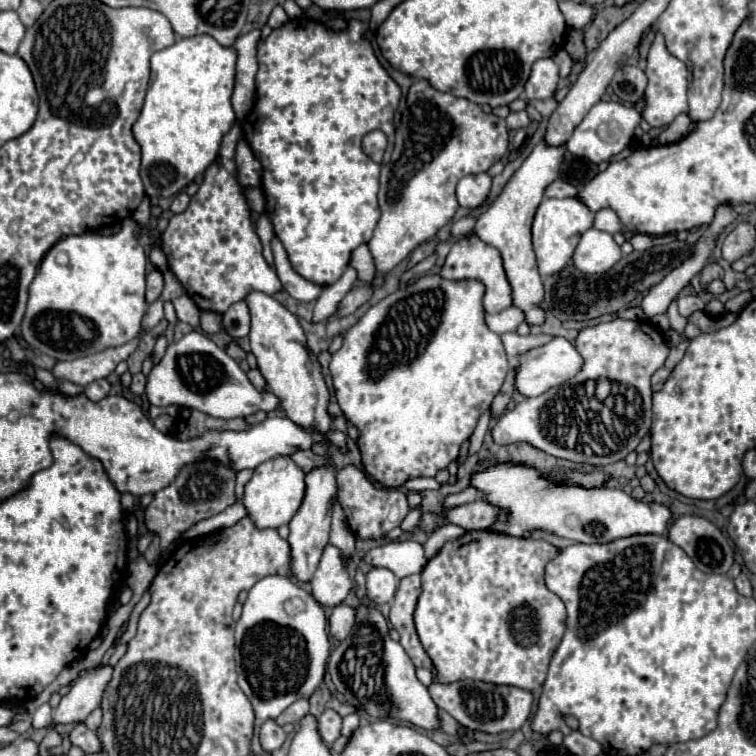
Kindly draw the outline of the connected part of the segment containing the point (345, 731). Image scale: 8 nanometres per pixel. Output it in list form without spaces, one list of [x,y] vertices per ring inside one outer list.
[[[356,712],[343,717],[341,735],[345,737],[350,737],[359,726],[358,724],[359,721],[360,721],[360,717],[359,715],[356,715]]]

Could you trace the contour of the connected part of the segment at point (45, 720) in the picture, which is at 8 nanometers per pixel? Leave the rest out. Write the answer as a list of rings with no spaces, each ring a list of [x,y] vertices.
[[[41,704],[33,712],[33,728],[43,728],[47,724],[51,724],[51,706],[49,704]]]

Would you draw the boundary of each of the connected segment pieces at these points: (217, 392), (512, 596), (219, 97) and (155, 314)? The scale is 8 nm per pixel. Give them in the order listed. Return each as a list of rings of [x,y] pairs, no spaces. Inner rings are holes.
[[[189,332],[177,342],[169,342],[165,356],[147,376],[145,394],[153,406],[185,406],[205,412],[215,418],[237,418],[251,416],[253,412],[271,412],[279,408],[279,398],[275,394],[259,392],[253,388],[239,364],[219,348],[211,338],[201,332]]]
[[[485,530],[485,532],[467,532],[463,538],[445,544],[439,550],[439,554],[427,562],[427,566],[421,572],[423,592],[419,596],[417,610],[415,610],[415,628],[417,628],[419,640],[425,648],[425,652],[429,654],[429,658],[435,664],[439,682],[455,682],[455,680],[471,678],[471,680],[491,682],[491,684],[507,684],[507,686],[523,688],[523,690],[529,690],[529,692],[543,684],[543,680],[547,676],[549,660],[551,660],[551,656],[553,656],[555,648],[559,646],[563,632],[565,632],[565,606],[563,606],[561,598],[555,596],[553,592],[549,592],[545,582],[543,582],[543,568],[551,558],[555,558],[555,554],[557,554],[557,548],[547,544],[545,540],[531,540],[531,538],[525,540],[525,538],[513,538],[513,536],[505,536],[505,534]]]
[[[211,36],[181,38],[173,46],[159,50],[151,56],[151,72],[155,72],[149,82],[143,110],[133,124],[133,138],[141,146],[141,180],[147,196],[171,198],[181,192],[195,176],[205,172],[205,168],[217,158],[217,150],[223,134],[233,126],[235,112],[231,108],[231,92],[235,82],[235,50],[217,44]]]
[[[159,298],[159,300],[155,300],[155,302],[149,304],[147,314],[145,314],[145,318],[143,318],[143,330],[153,328],[161,318],[163,318],[163,300]]]

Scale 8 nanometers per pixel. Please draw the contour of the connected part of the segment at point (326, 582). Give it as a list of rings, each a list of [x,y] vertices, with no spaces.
[[[327,544],[321,556],[321,562],[311,578],[315,600],[327,608],[335,608],[347,598],[347,594],[351,592],[351,586],[353,582],[343,564],[341,550]]]

